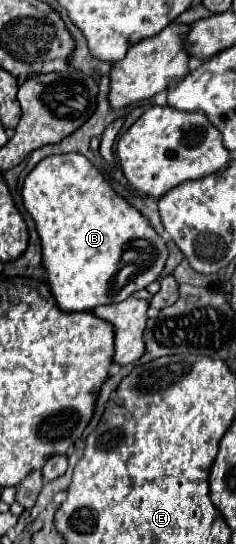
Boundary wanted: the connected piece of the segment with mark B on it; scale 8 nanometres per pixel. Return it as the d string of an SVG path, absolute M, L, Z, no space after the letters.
M63 153L41 159L25 177L21 197L25 209L35 221L37 235L41 239L41 263L47 285L61 311L91 311L99 305L125 301L135 291L153 283L163 271L167 259L165 241L135 207L111 189L87 157L79 153Z

